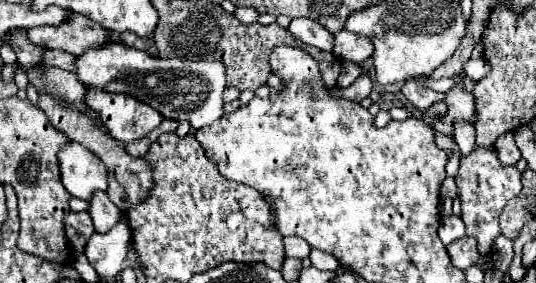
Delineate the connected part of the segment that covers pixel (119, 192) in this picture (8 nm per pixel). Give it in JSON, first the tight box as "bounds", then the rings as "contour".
{"bounds":[36,92,152,210],"contour":[[[38,92],[36,106],[48,116],[48,120],[50,120],[50,124],[54,124],[54,128],[64,132],[70,140],[74,140],[74,142],[86,146],[88,150],[92,150],[104,162],[104,166],[108,170],[108,196],[120,210],[132,208],[132,206],[136,206],[138,202],[142,202],[148,196],[148,192],[152,188],[150,164],[146,164],[144,158],[128,156],[122,142],[114,140],[112,136],[108,136],[106,132],[100,130],[100,126],[96,122],[96,116],[86,114],[86,112],[78,112],[74,108],[68,108],[62,100],[58,100],[56,96],[50,96],[46,92]]]}

